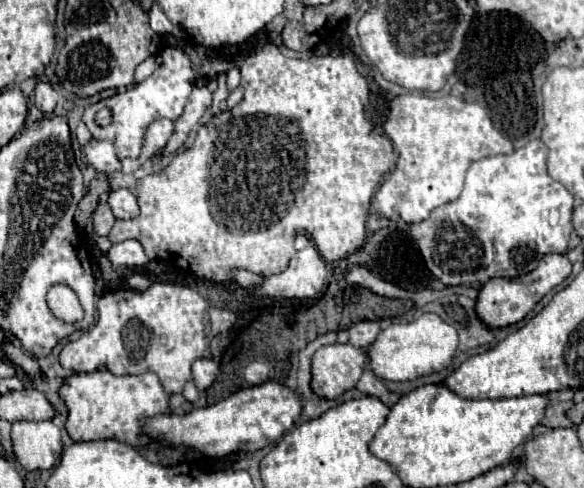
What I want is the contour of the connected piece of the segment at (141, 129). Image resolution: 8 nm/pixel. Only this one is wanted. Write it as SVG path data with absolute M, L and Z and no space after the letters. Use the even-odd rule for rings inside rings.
M166 47L159 49L161 56L161 65L155 69L155 73L151 77L147 77L143 83L133 85L129 89L125 89L123 93L117 93L105 101L99 101L97 105L91 105L85 109L83 121L89 127L89 131L93 133L93 139L107 139L113 141L115 149L117 149L117 157L125 159L125 157L139 157L141 147L143 147L143 135L147 131L147 127L155 121L155 119L177 119L183 113L183 107L193 91L193 85L197 81L197 72L192 67L189 57L179 49ZM109 107L113 121L107 127L101 127L95 123L95 113L99 109Z

